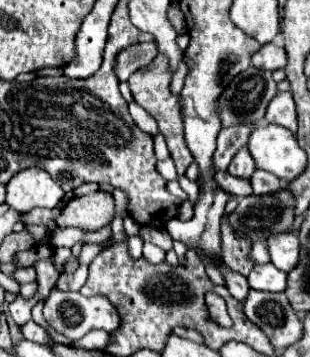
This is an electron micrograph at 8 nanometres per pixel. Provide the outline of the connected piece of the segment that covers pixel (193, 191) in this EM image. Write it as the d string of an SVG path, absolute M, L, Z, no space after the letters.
M186 175L178 177L178 183L180 183L180 187L182 187L182 189L188 193L188 199L192 201L192 205L196 205L198 195L200 195L200 187L198 187L194 181L190 181Z

